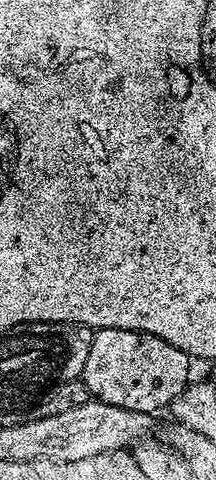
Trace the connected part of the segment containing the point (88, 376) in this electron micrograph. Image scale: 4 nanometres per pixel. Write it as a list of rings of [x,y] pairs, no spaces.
[[[99,327],[94,331],[81,381],[99,403],[153,415],[161,407],[169,408],[188,386],[192,379],[190,366],[189,355],[176,349],[176,345],[160,341],[160,337],[143,331]]]

